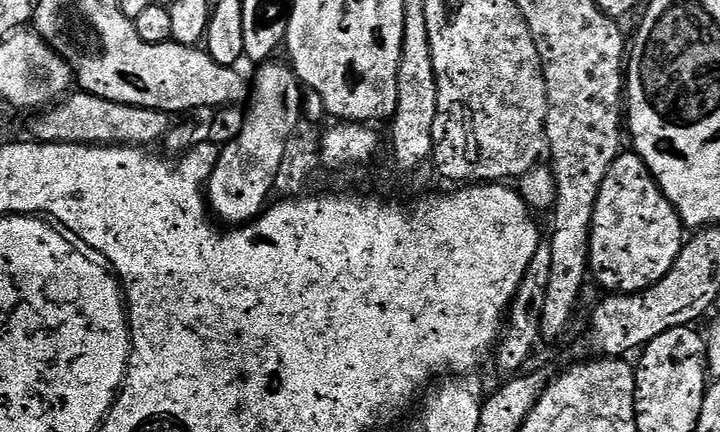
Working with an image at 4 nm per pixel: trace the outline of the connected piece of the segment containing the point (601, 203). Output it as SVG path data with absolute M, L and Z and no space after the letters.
M624 150L606 170L606 178L600 187L598 202L592 219L592 241L588 243L590 272L602 287L612 294L643 292L656 284L674 266L680 248L686 239L686 228L673 204L669 204L656 182L655 176L644 165L644 159L635 151Z

